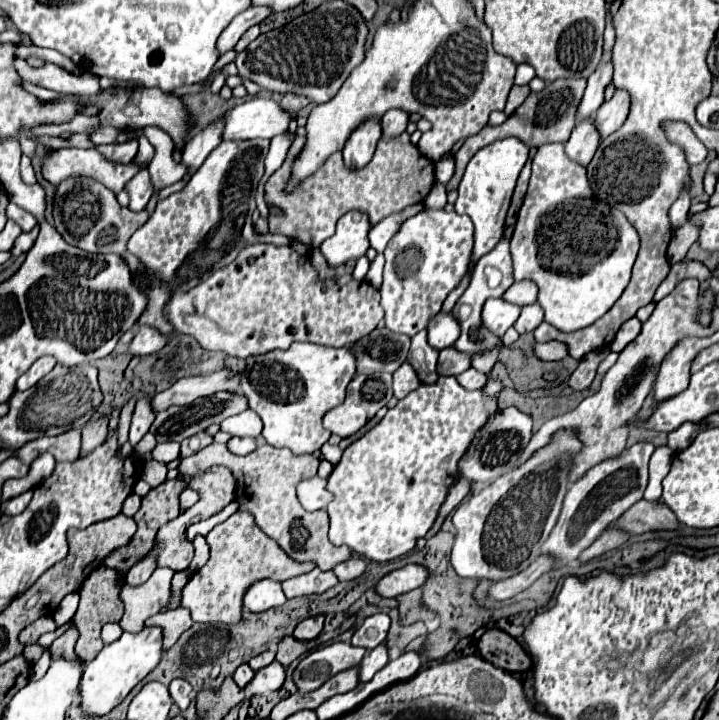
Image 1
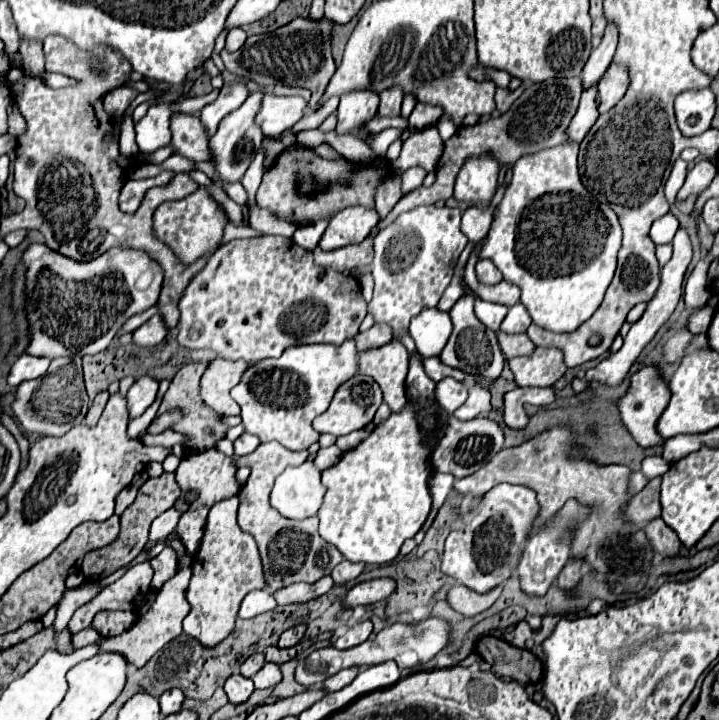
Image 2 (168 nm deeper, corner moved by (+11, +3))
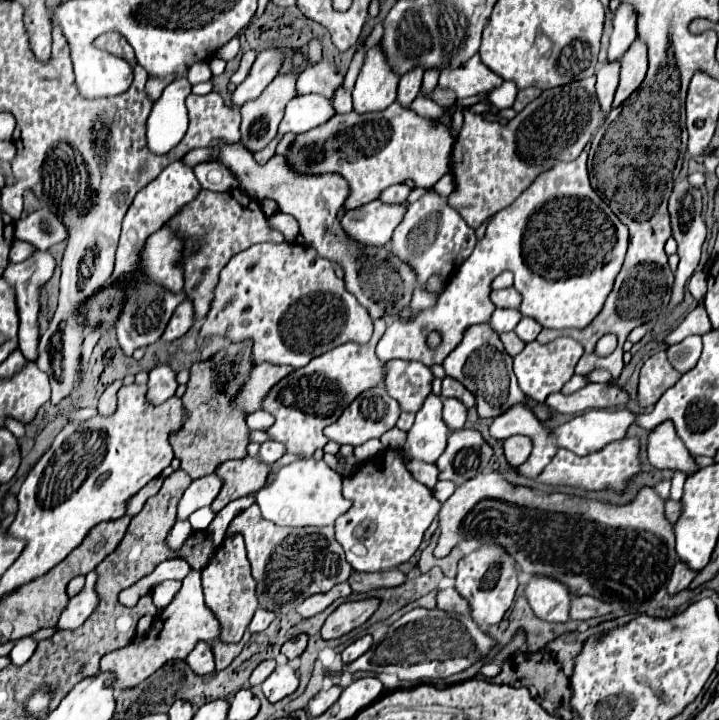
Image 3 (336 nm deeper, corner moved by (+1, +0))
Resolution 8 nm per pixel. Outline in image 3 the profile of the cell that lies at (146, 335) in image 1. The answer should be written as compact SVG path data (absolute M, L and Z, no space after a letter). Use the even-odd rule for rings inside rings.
M184 299L184 301L180 303L180 307L174 311L174 315L172 315L168 327L164 329L160 341L174 341L174 339L182 337L182 335L192 327L192 323L194 323L192 313L194 313L194 311L192 311L192 307L190 307L190 301Z

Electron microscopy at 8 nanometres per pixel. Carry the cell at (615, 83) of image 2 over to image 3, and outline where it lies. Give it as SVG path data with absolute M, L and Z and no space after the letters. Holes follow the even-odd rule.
M634 41L626 55L620 61L620 85L616 89L616 97L612 107L618 107L624 99L628 99L644 81L648 69L648 57L646 57L646 47L642 41Z

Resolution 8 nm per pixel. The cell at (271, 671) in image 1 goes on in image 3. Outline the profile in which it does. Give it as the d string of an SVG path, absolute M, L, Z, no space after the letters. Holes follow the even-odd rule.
M278 665L272 671L272 675L262 683L262 691L268 697L268 701L272 701L272 703L294 693L296 687L298 687L298 677L290 665Z

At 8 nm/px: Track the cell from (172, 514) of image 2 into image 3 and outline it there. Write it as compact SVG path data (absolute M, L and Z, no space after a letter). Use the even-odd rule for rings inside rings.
M204 475L200 479L194 479L178 503L178 517L176 519L186 521L196 509L208 507L216 499L220 487L222 487L222 483L220 483L218 475Z

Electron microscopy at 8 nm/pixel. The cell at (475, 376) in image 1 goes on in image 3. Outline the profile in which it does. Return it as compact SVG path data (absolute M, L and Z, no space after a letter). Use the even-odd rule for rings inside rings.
M454 397L444 399L444 421L452 431L464 427L466 415L468 415L468 409L460 399L454 399Z

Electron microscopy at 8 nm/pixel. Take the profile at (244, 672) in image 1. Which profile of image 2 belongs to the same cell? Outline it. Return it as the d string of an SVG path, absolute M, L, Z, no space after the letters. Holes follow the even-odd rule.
M240 674L230 676L228 682L224 684L224 692L226 692L230 704L244 704L250 698L252 690L254 690L252 680L250 678L244 678Z

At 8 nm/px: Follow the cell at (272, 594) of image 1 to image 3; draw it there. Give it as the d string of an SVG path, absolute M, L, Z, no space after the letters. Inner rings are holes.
M258 609L256 613L254 613L254 617L252 617L252 621L250 621L250 631L252 633L260 633L260 631L264 631L272 621L274 621L274 613L272 611L268 611L268 609Z

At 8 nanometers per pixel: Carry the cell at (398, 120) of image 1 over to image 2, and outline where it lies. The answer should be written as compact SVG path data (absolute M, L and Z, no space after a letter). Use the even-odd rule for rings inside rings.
M388 88L380 94L380 106L378 114L380 116L398 116L400 114L400 104L402 104L404 92L402 88Z

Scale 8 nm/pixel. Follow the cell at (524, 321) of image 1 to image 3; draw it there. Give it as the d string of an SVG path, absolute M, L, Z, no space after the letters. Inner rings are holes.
M522 317L520 323L518 323L516 329L514 329L514 333L516 333L522 341L526 341L526 343L534 341L540 331L542 331L542 325L540 325L538 321L534 321L532 317Z

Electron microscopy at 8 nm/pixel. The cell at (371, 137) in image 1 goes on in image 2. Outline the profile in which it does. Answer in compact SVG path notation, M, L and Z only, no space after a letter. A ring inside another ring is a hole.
M356 90L356 92L344 94L340 98L340 106L338 106L336 132L354 134L360 128L360 124L364 124L366 120L376 116L378 104L380 104L380 98L372 90Z

